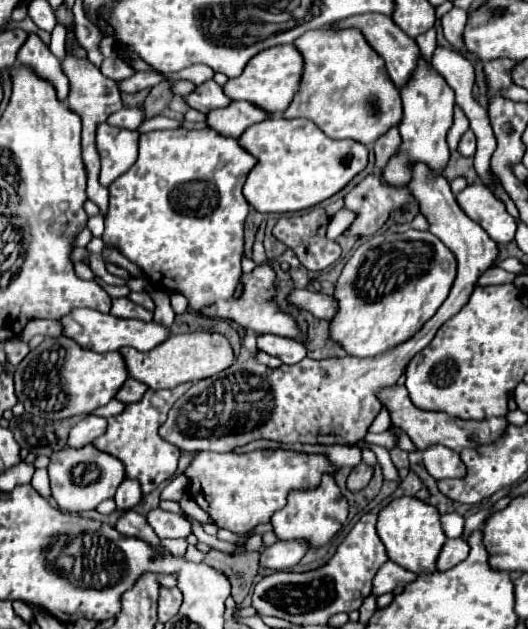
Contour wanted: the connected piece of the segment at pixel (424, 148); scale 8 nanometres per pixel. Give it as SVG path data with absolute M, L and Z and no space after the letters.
M419 57L417 69L411 73L407 83L403 83L401 99L403 99L403 119L399 123L399 131L401 131L403 143L395 153L395 157L391 157L383 173L391 185L409 183L409 171L411 171L409 165L415 161L427 163L437 173L441 173L445 163L449 161L449 147L445 137L453 119L455 93L447 85L447 81L423 57Z

